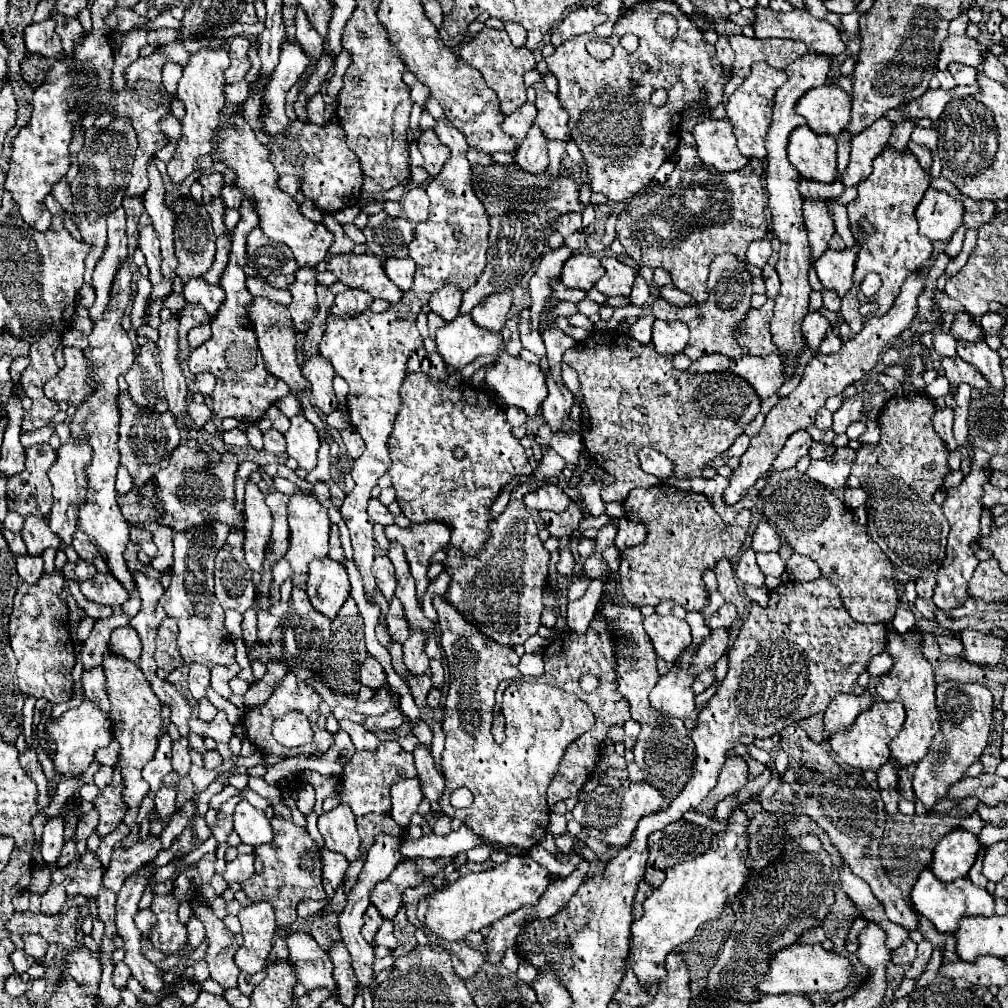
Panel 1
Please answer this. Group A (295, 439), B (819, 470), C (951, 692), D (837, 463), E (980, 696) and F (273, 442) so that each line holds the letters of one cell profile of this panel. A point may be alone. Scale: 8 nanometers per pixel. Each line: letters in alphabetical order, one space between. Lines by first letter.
A
B D
C E
F

